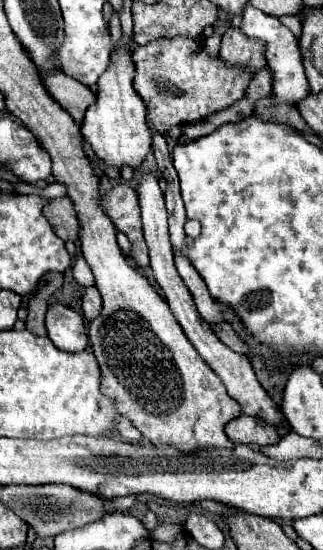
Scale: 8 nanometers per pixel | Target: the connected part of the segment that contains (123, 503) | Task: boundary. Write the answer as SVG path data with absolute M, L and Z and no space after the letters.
M126 496L126 498L114 498L110 502L110 510L112 512L126 512L132 504L136 502L136 496Z

